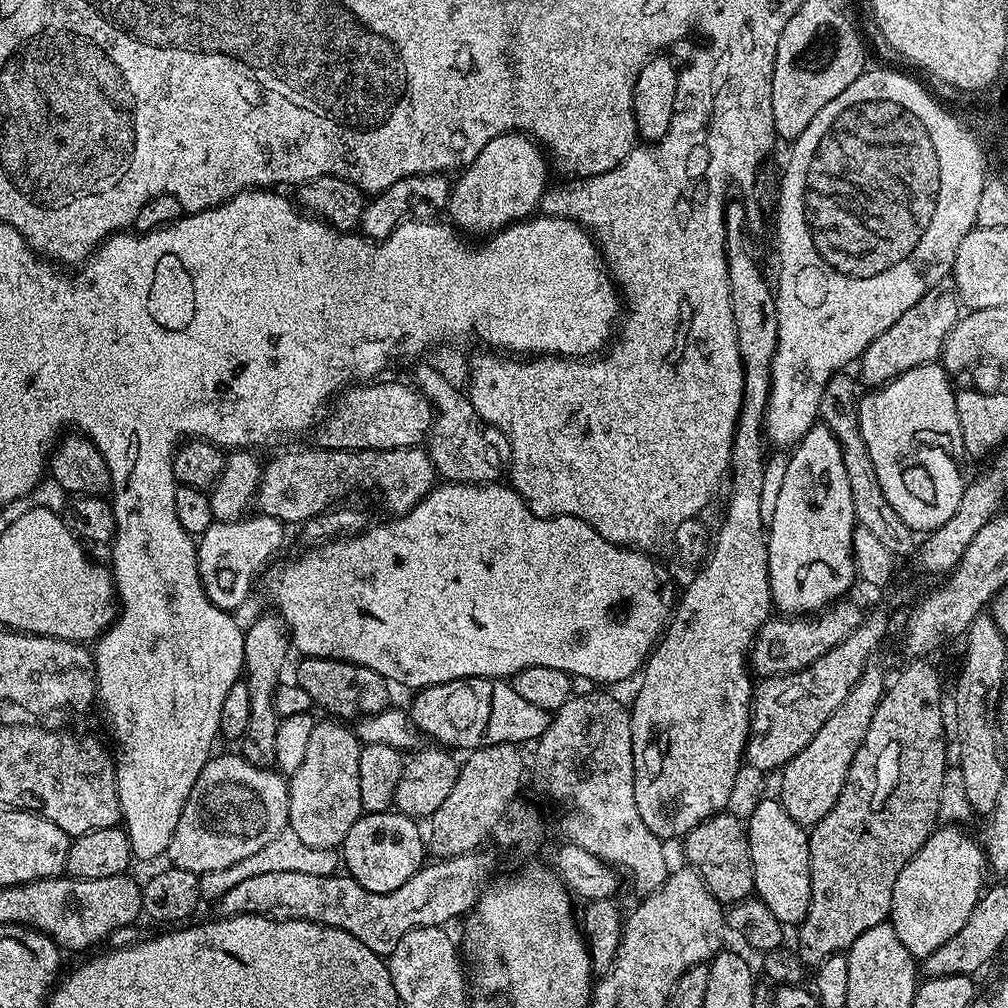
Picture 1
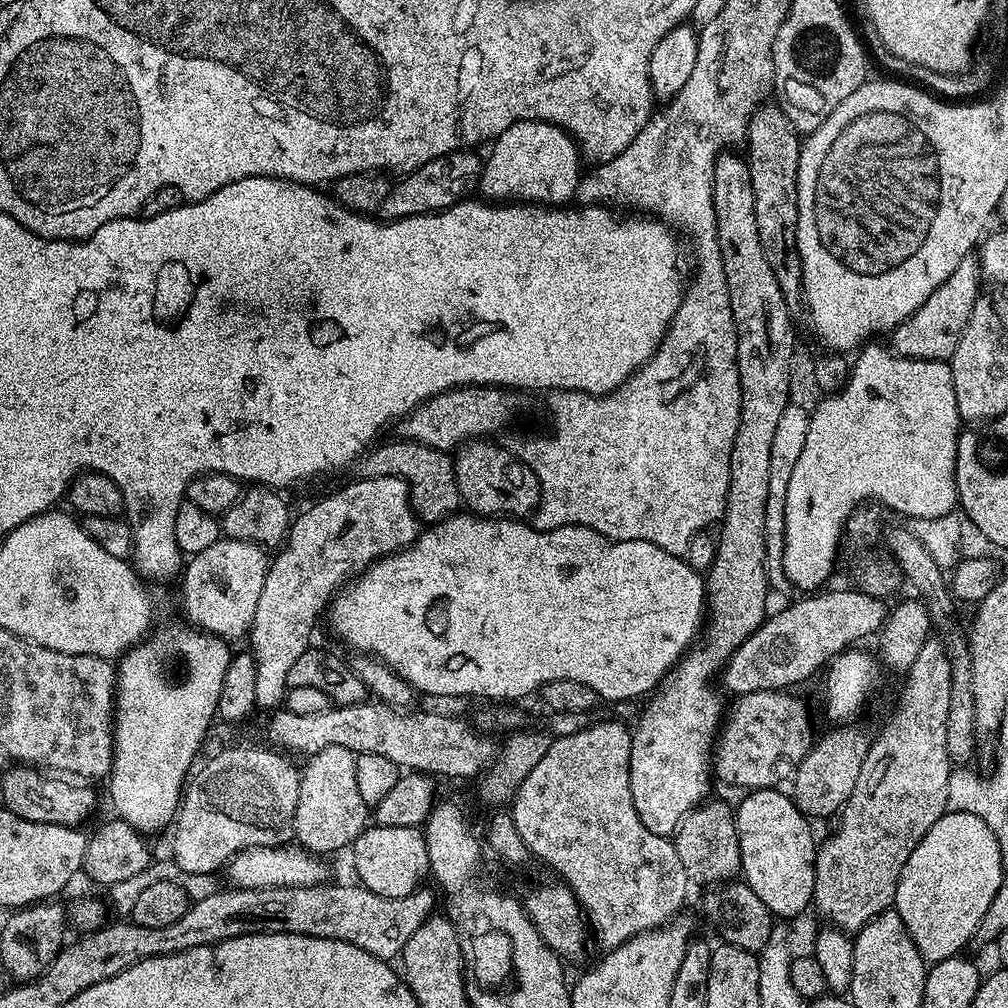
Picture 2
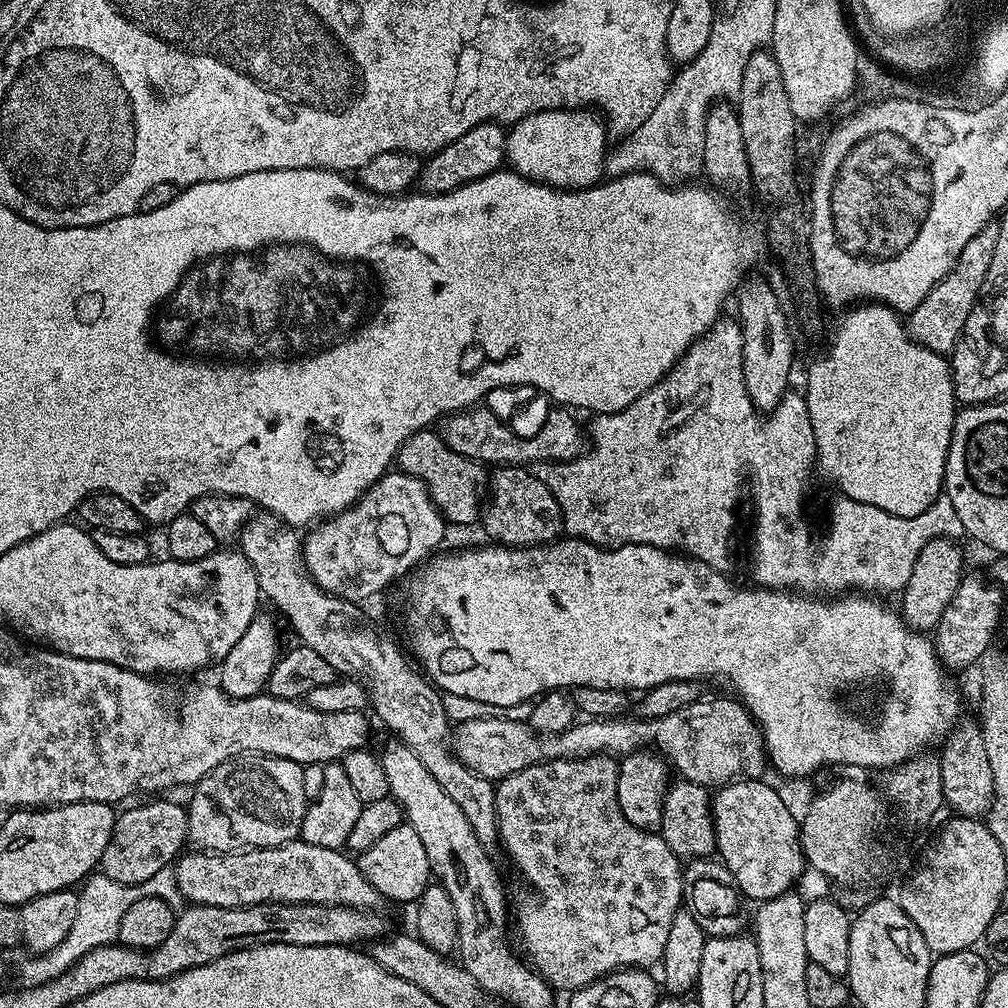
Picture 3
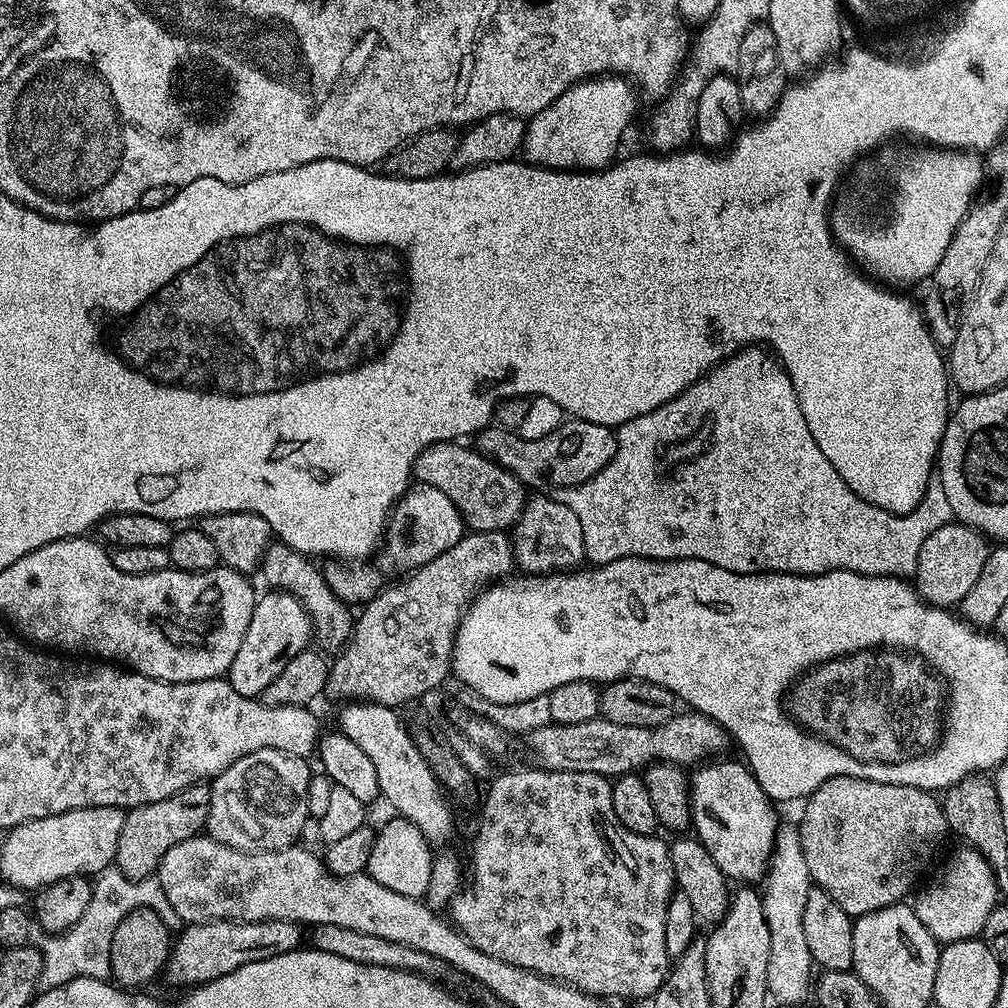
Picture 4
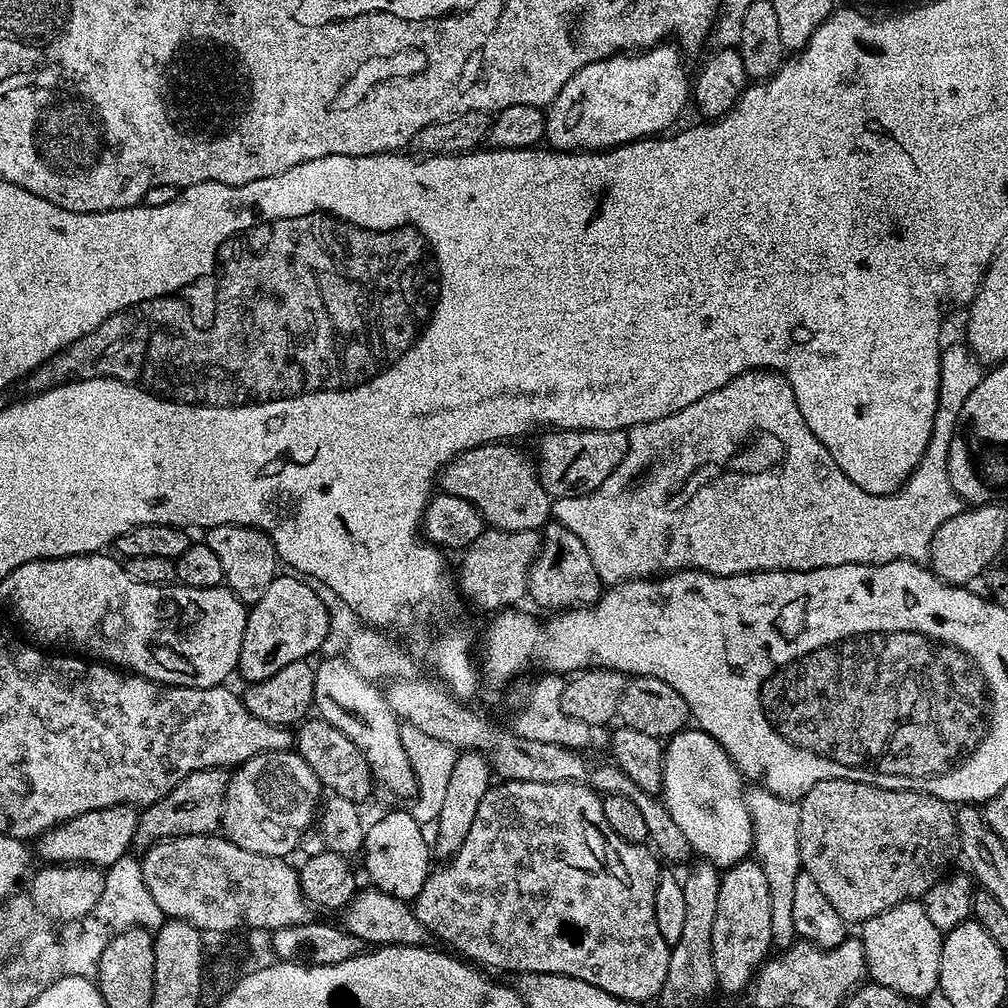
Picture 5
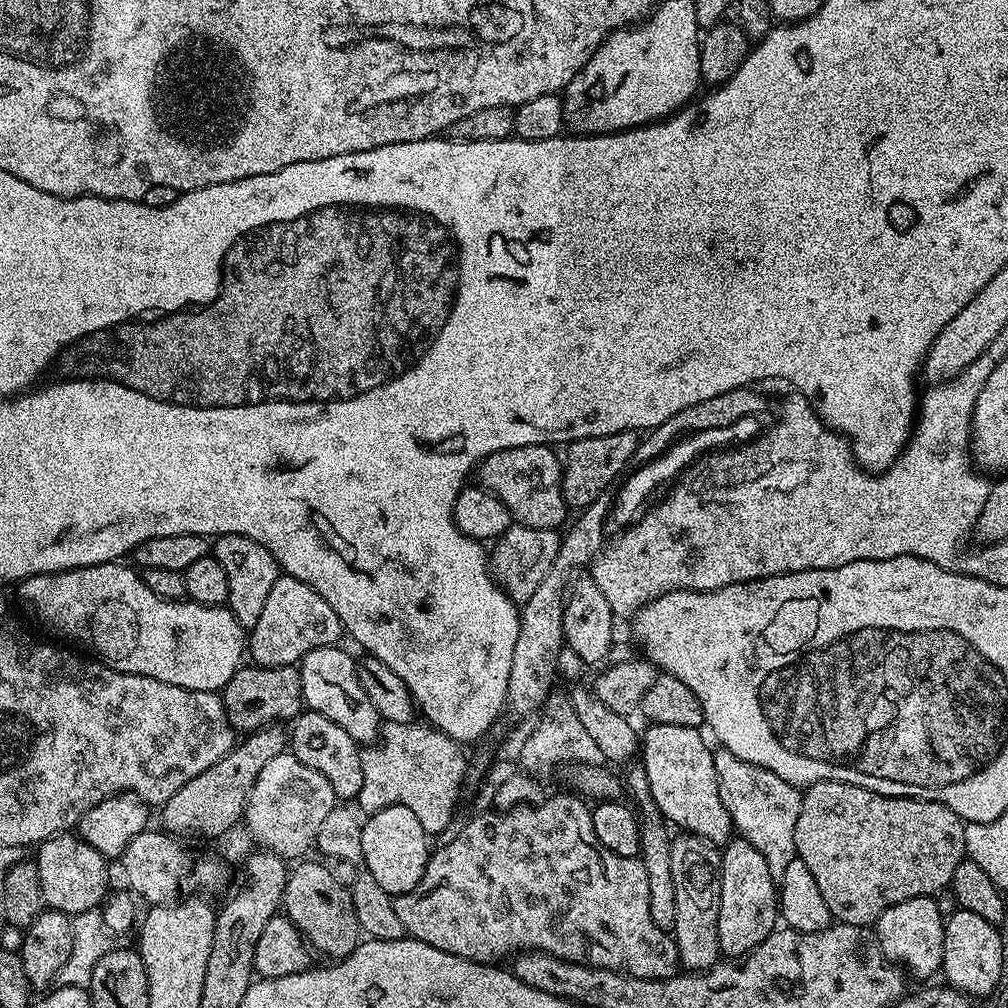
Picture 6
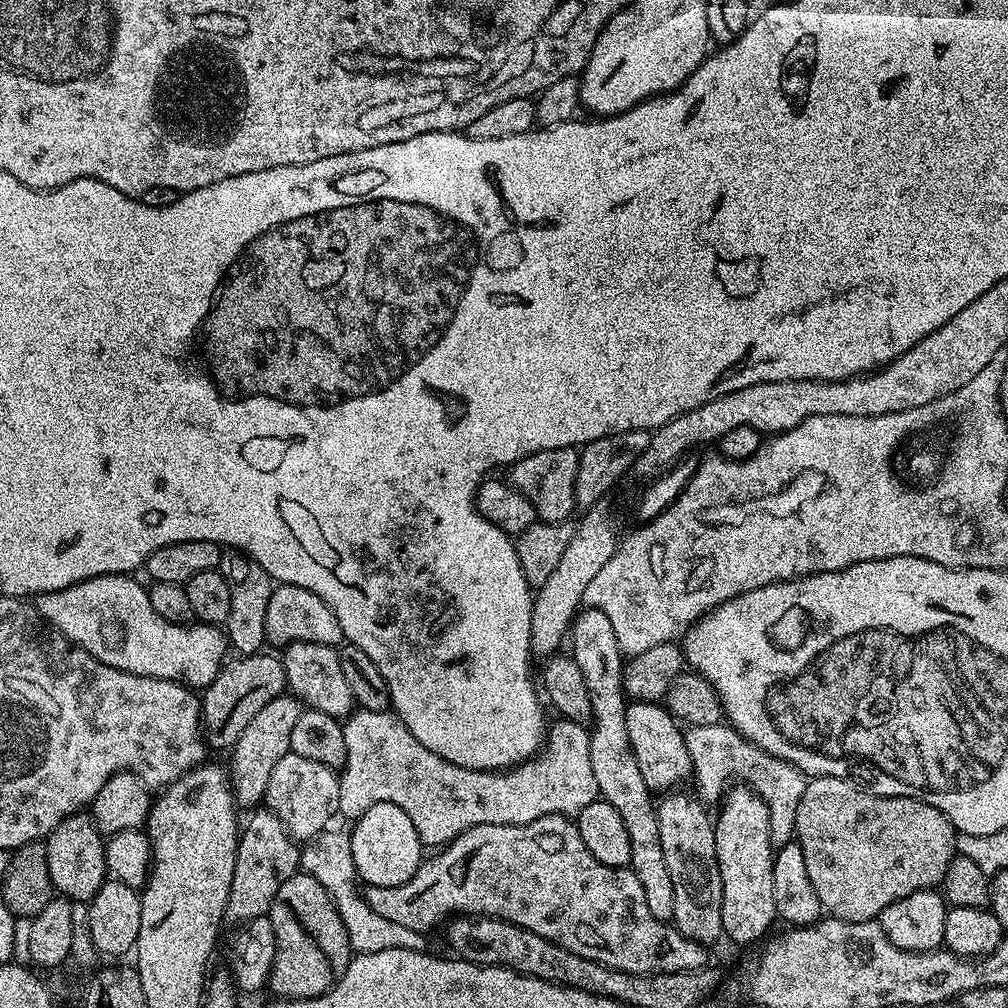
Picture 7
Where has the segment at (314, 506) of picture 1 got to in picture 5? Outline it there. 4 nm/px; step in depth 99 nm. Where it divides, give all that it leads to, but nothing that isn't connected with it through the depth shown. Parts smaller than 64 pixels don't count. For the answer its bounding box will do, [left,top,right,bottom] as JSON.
[438,442,553,532]

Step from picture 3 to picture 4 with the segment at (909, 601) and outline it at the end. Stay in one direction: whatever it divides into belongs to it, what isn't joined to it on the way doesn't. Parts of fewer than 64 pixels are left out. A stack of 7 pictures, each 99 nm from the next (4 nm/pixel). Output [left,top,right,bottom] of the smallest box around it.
[914,522,990,609]

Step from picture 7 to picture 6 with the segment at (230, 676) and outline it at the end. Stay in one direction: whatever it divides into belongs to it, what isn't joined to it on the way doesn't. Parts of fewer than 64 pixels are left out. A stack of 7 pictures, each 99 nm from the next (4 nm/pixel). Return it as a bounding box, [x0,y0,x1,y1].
[222,664,304,734]

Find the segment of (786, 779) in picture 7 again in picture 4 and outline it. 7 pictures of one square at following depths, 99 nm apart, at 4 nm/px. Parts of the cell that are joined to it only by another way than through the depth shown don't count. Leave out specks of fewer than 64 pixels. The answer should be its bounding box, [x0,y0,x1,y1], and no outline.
[762,823,814,1004]

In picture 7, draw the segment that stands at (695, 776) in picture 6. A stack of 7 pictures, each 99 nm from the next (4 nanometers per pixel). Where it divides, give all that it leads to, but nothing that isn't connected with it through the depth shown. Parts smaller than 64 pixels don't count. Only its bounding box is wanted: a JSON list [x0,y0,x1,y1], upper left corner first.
[626,700,692,793]

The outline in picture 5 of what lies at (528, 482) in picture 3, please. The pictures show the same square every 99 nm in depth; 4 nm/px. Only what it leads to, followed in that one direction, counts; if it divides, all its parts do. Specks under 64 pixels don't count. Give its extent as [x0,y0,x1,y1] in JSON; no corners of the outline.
[528,522,602,610]

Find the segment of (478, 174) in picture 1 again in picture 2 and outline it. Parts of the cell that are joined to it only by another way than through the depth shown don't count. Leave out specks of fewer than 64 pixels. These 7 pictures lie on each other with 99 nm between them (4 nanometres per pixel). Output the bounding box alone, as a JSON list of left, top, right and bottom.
[478,120,582,206]

